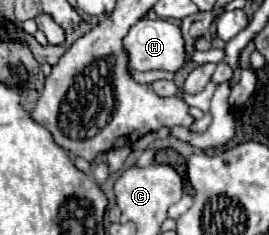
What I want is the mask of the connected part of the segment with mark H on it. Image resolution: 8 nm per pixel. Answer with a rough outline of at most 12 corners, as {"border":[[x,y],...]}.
{"border":[[140,19],[124,37],[134,71],[180,71],[180,25]]}

